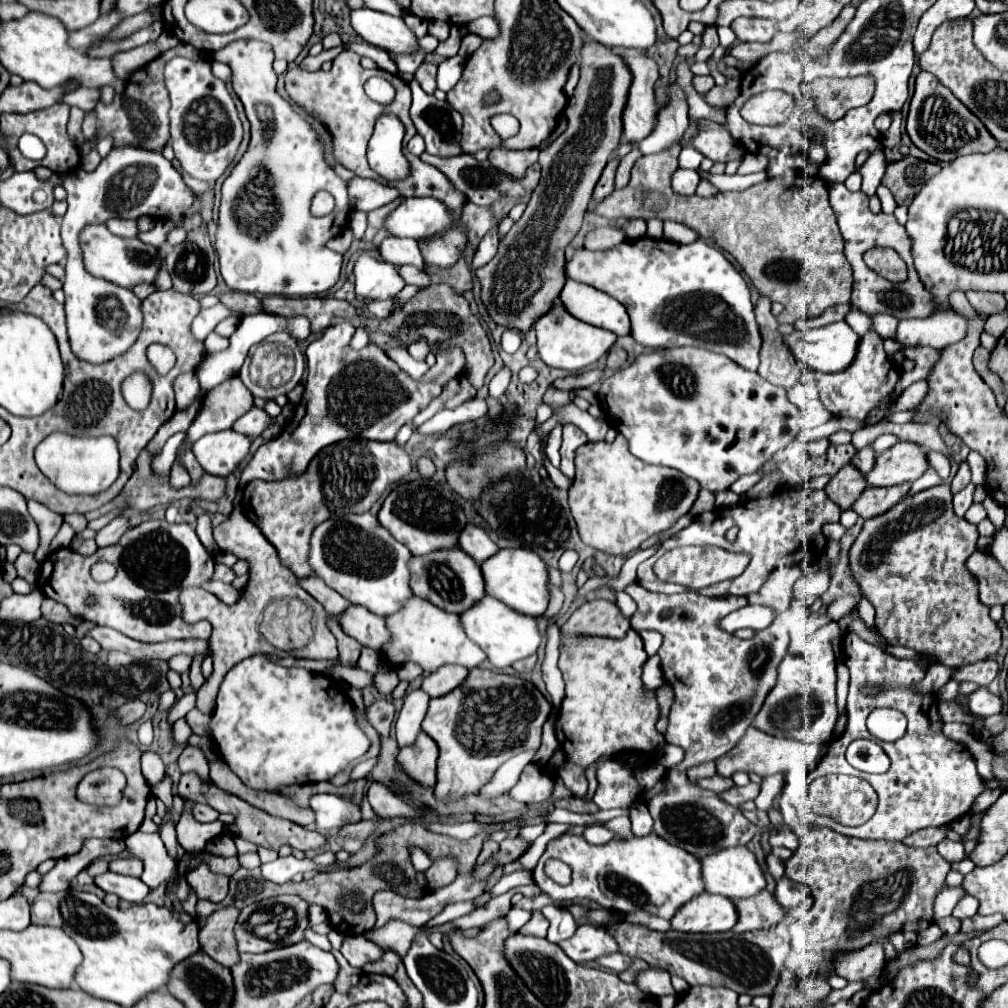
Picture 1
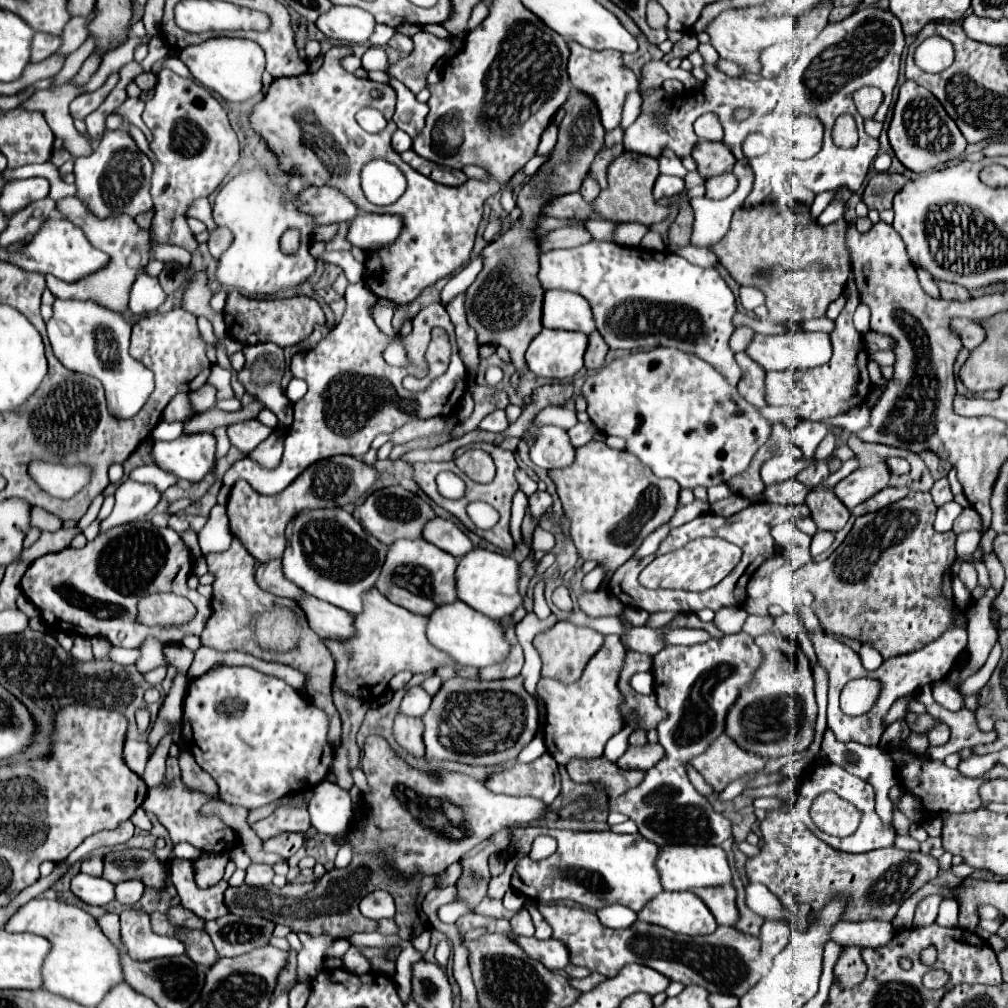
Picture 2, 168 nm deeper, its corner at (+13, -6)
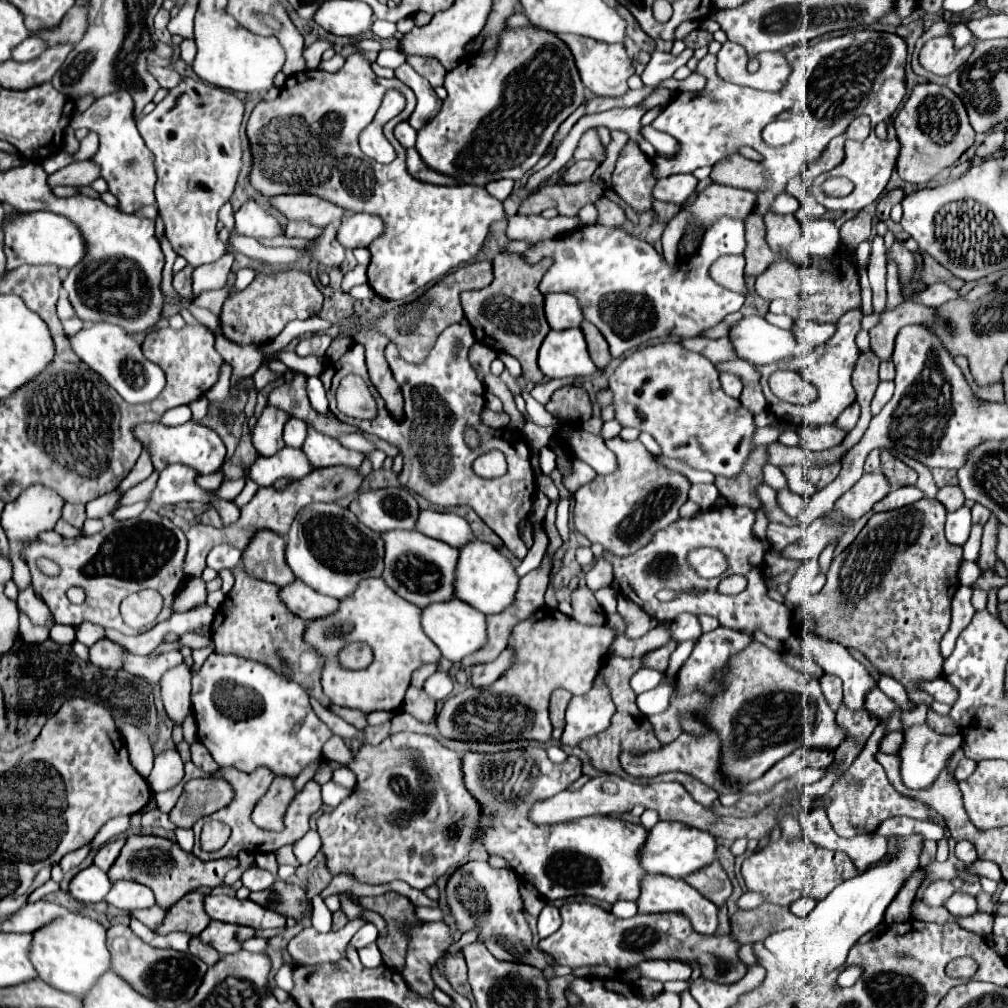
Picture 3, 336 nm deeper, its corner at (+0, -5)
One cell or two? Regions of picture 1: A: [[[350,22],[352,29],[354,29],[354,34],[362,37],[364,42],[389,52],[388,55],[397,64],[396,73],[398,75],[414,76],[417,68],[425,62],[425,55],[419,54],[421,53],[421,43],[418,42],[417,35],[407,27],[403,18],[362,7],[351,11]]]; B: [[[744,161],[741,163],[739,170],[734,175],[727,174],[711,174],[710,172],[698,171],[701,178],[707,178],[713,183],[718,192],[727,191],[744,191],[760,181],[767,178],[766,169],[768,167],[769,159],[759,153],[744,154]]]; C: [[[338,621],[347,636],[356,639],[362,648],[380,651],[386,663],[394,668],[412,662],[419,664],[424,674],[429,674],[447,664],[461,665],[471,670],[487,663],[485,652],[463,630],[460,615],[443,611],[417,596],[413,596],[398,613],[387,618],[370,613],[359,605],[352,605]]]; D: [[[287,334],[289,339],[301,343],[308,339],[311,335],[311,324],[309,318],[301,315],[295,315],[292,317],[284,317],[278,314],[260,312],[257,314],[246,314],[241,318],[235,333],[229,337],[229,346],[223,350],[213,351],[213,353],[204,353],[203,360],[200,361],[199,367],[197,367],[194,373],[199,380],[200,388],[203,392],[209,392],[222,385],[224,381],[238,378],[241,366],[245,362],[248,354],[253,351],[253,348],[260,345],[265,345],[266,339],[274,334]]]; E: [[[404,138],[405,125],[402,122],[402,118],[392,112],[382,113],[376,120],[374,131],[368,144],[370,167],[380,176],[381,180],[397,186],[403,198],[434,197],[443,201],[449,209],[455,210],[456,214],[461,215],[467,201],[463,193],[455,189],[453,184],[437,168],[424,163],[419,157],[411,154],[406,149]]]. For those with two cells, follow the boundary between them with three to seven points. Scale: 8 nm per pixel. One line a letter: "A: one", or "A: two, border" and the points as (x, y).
A: two, border (389, 52), (395, 55), (419, 54)
B: two, border (765, 171), (761, 170), (744, 174), (736, 173)
C: two, border (386, 618), (385, 622), (391, 639), (382, 648), (381, 652)
D: one
E: two, border (405, 148), (402, 155), (408, 164), (408, 171), (403, 177), (391, 182)

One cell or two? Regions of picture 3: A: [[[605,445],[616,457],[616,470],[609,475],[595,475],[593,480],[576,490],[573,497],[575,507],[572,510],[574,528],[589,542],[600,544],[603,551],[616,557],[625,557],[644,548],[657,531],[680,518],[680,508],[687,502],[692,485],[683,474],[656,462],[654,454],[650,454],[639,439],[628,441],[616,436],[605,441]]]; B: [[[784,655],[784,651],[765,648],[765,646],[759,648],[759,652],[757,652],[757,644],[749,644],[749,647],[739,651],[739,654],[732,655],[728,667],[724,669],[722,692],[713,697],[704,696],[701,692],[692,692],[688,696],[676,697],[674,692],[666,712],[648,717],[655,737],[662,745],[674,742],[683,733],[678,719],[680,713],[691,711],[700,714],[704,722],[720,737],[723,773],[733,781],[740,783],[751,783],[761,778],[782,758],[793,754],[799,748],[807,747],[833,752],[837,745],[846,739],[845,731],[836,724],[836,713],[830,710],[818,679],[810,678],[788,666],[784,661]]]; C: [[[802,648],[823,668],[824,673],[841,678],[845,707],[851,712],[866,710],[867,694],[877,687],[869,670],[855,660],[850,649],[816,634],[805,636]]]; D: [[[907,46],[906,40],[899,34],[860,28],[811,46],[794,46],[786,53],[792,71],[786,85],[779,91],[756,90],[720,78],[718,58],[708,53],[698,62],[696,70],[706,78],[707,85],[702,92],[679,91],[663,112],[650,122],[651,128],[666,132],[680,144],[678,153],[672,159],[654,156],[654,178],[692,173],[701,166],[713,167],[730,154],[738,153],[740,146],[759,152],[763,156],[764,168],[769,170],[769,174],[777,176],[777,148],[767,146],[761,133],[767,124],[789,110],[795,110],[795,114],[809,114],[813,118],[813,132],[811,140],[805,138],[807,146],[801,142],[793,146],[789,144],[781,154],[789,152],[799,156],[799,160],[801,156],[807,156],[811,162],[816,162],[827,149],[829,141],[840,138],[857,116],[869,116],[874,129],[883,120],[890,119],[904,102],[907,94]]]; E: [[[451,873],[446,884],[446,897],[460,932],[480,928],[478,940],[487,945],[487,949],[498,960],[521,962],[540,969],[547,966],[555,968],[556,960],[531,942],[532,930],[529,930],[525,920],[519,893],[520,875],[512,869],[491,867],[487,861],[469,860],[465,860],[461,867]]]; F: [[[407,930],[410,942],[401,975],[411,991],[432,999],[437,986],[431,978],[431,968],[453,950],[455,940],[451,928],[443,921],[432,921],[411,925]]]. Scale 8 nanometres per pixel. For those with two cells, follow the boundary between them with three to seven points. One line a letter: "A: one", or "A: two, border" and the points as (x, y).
A: one
B: one
C: one
D: one
E: one
F: one

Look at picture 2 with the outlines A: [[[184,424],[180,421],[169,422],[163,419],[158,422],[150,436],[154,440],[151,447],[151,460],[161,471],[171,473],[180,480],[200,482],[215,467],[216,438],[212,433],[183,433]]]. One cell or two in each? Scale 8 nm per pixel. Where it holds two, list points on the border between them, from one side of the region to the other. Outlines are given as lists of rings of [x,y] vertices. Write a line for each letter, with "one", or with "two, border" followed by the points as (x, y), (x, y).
A: two, border (183, 434), (171, 440), (154, 440)

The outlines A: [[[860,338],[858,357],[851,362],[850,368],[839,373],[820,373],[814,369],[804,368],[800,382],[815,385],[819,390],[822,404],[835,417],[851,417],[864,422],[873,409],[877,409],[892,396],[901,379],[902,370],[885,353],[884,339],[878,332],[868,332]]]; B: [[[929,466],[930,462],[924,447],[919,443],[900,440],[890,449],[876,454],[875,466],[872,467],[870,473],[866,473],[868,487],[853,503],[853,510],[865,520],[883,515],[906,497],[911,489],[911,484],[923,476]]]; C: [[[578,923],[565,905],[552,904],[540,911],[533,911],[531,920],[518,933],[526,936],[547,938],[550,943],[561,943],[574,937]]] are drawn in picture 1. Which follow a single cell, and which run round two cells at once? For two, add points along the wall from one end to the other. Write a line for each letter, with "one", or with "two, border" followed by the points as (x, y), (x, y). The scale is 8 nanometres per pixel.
A: one
B: two, border (911, 483), (901, 482), (890, 486), (868, 486)
C: two, border (539, 912), (549, 924), (546, 937)

